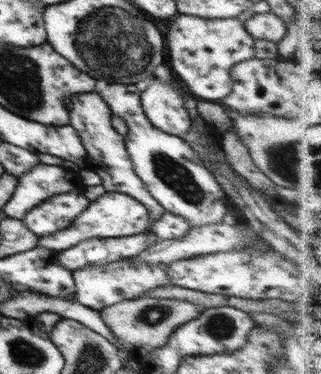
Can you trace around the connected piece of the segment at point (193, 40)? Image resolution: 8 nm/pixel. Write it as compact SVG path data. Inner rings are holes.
M179 16L167 30L169 60L182 86L196 98L215 101L225 98L232 89L231 69L243 60L255 59L254 39L236 17L203 19L197 16Z

